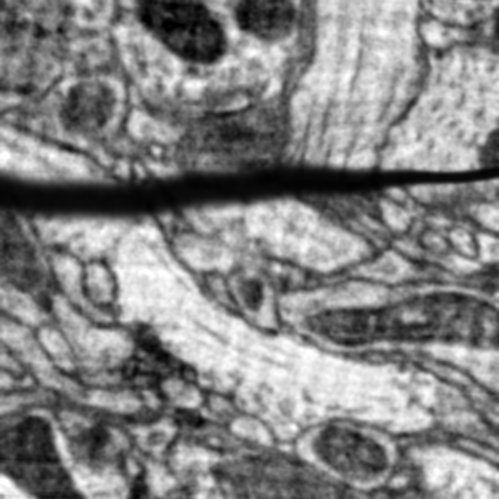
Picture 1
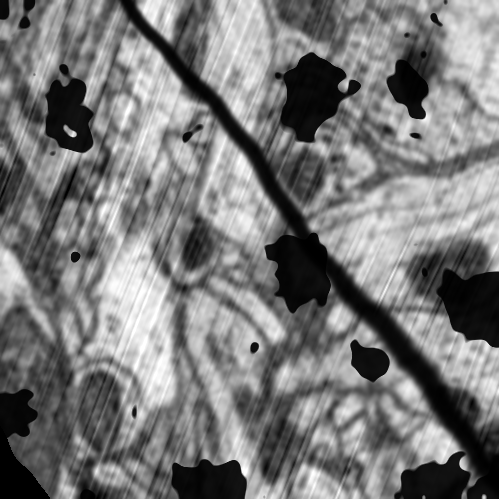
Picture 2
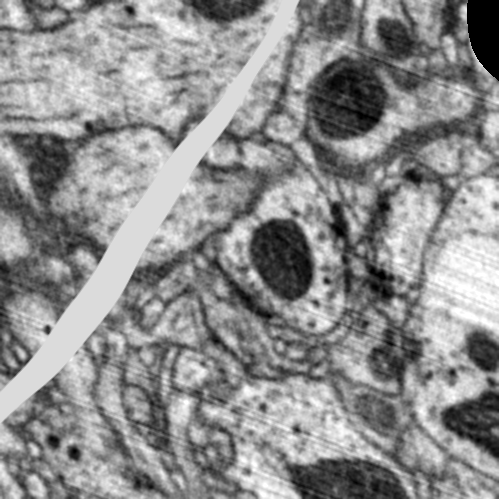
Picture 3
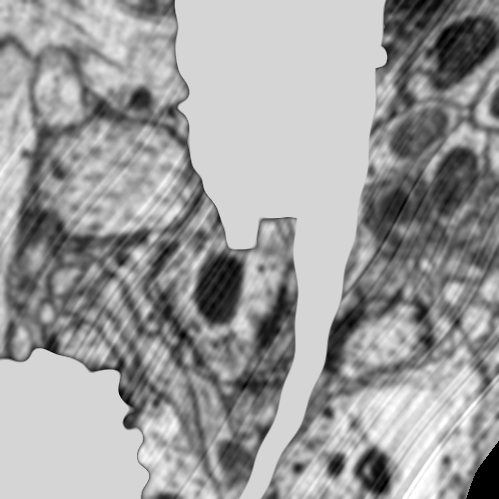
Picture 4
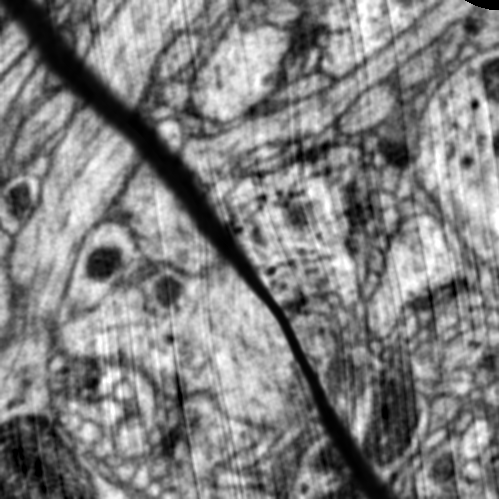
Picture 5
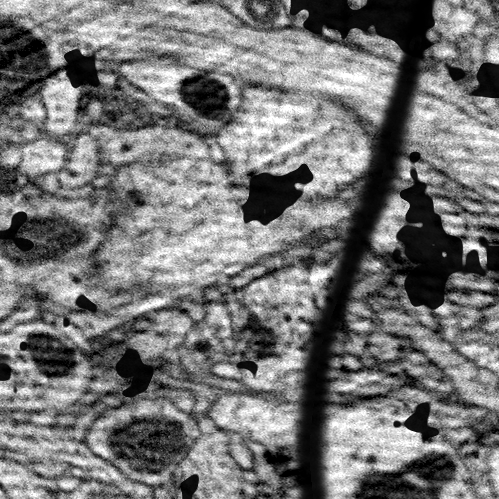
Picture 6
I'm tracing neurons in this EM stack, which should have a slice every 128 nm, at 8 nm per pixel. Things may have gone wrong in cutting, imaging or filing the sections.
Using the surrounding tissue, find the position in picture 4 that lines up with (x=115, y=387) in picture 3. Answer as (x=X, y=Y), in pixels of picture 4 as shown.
(x=8, y=312)

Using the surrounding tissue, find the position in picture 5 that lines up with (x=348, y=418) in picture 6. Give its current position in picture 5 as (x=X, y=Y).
(x=430, y=149)

